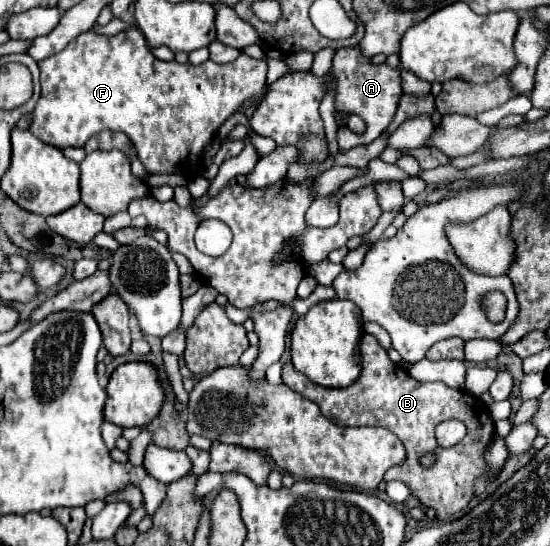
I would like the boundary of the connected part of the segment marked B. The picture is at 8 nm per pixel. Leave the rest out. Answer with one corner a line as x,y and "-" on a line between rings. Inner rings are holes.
364,334
360,340
360,360
362,360
362,372
358,380
346,388
318,386
310,382
304,374
296,372
290,362
286,362
282,368
282,380
286,386
296,390
304,398
314,400
320,412
338,424
382,426
392,434
396,434
406,448
406,460
398,464
398,468
390,468
384,480
404,482
410,488
410,494
422,506
436,510
436,518
440,522
450,522
454,514
458,514
468,506
468,502
472,500
472,484
486,470
484,452
494,432
494,424
486,402
464,390
454,390
444,382
418,382
410,378
402,366
396,366
388,358
386,350
382,350
376,338
370,334
-
452,418
464,422
468,434
460,444
452,448
442,448
434,438
434,428
440,422
-
426,452
434,454
434,464
428,468
420,464
420,456

